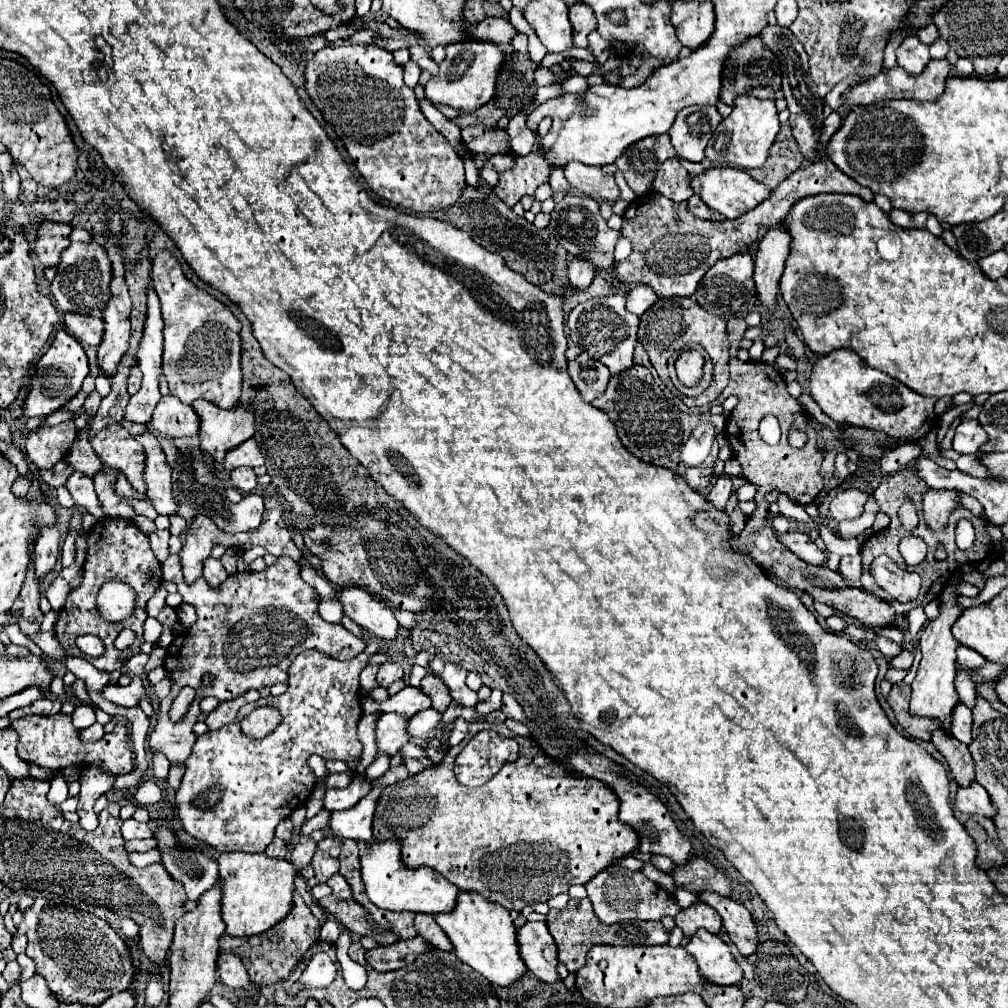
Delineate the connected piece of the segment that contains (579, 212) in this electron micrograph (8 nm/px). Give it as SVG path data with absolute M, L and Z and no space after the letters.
M565 196L557 204L557 208L551 212L549 230L555 230L555 236L557 236L559 244L571 256L575 256L579 252L587 252L587 256L591 256L591 260L595 260L595 264L599 264L599 270L607 270L607 268L613 266L613 252L615 252L615 244L617 244L621 234L607 226L607 220L601 218L599 204L595 200Z

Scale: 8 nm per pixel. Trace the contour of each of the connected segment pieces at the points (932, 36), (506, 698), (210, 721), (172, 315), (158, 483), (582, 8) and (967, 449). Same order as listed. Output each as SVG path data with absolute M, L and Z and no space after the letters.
M929 24L927 28L921 28L919 32L917 32L917 38L919 40L923 40L923 44L933 44L937 38L939 38L939 30L935 28L935 24Z
M503 694L503 706L501 706L501 712L505 712L505 716L509 716L509 718L515 718L515 720L519 720L519 722L525 722L523 708L519 706L519 702L517 702L511 694Z
M251 690L247 692L245 696L241 698L235 698L235 700L229 700L229 702L221 702L211 714L207 714L207 720L205 724L213 730L213 728L221 728L225 724L233 724L237 720L237 714L239 714L239 708L247 702L255 702L259 698L259 692L257 690Z
M159 252L153 260L153 290L161 300L165 320L163 374L169 390L183 404L195 400L213 402L219 408L233 408L241 396L241 338L239 320L231 310L207 292L195 288L181 272L181 262L171 252Z
M145 432L141 436L135 436L145 448L147 456L147 468L145 468L145 482L147 482L147 496L151 498L155 510L163 516L175 516L177 504L171 492L171 466L167 464L167 458L157 442L157 438L151 432Z
M575 4L569 8L569 14L571 14L571 26L573 26L573 44L575 46L587 44L587 34L597 28L591 8L587 8L585 4Z
M963 420L955 428L953 450L959 454L977 454L979 446L987 442L987 432L977 420Z

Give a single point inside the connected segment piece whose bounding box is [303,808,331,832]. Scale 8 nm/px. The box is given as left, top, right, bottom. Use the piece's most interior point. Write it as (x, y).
(318, 822)

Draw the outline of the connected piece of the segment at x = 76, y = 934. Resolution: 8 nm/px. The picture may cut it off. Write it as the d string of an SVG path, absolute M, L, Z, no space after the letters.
M41 894L33 906L25 910L23 922L17 928L29 938L25 954L35 960L37 974L47 980L49 990L59 1000L99 1006L109 996L131 986L135 968L127 946L117 932L97 916L97 906L83 900Z

